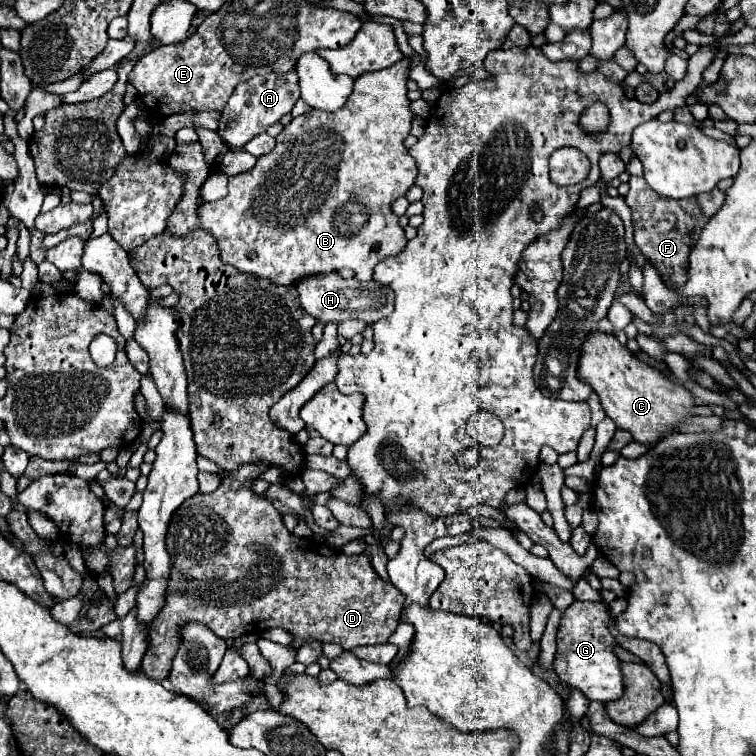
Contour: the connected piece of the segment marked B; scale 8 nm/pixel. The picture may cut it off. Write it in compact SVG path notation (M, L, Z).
M404 56L390 68L358 76L342 110L310 110L294 118L276 136L276 148L270 154L260 156L252 170L228 178L228 194L222 200L206 202L198 208L198 226L216 238L222 262L240 272L288 286L302 276L338 272L342 268L352 268L358 280L368 282L380 260L400 254L408 240L390 204L406 196L416 180L416 162L404 148L410 120L414 118L406 96L410 64L412 58Z

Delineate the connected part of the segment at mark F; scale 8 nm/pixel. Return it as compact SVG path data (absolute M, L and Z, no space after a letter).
M642 176L630 178L630 192L624 200L632 210L634 242L644 254L644 258L658 270L666 286L676 290L678 286L686 284L686 266L690 250L694 242L698 242L698 234L702 232L702 226L706 226L708 218L712 218L720 210L724 198L726 194L714 188L708 194L698 194L684 200L670 200L658 196Z

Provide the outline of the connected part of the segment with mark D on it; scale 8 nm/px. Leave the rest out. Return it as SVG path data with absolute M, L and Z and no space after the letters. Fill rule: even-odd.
M246 464L230 472L212 494L194 494L184 502L170 526L166 546L172 556L172 574L166 592L166 606L154 620L150 648L142 660L142 672L156 682L168 678L172 658L178 650L178 626L186 620L204 622L220 638L240 638L242 634L260 636L266 628L282 628L294 634L290 648L298 650L310 640L340 644L344 650L368 644L384 644L398 626L404 598L398 588L382 580L366 554L346 556L314 538L296 538L284 524L280 512L264 496L252 490L252 482L266 472L266 464Z

